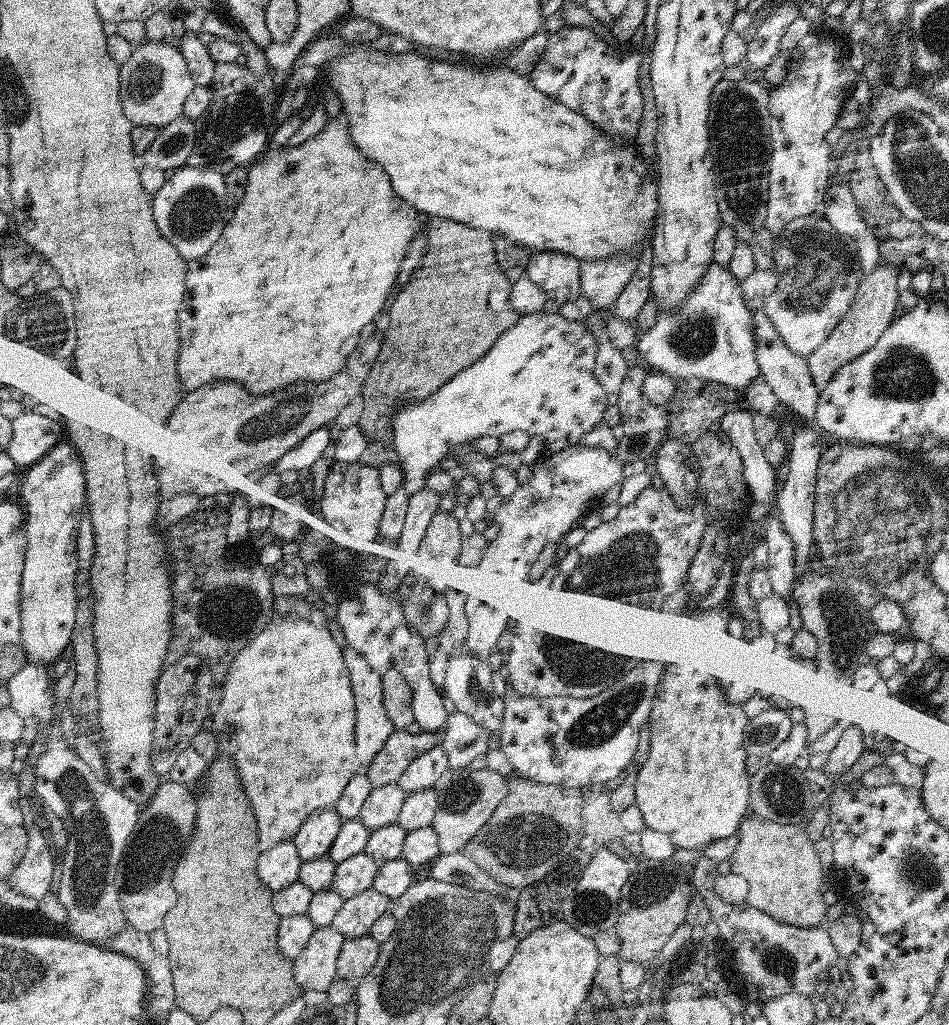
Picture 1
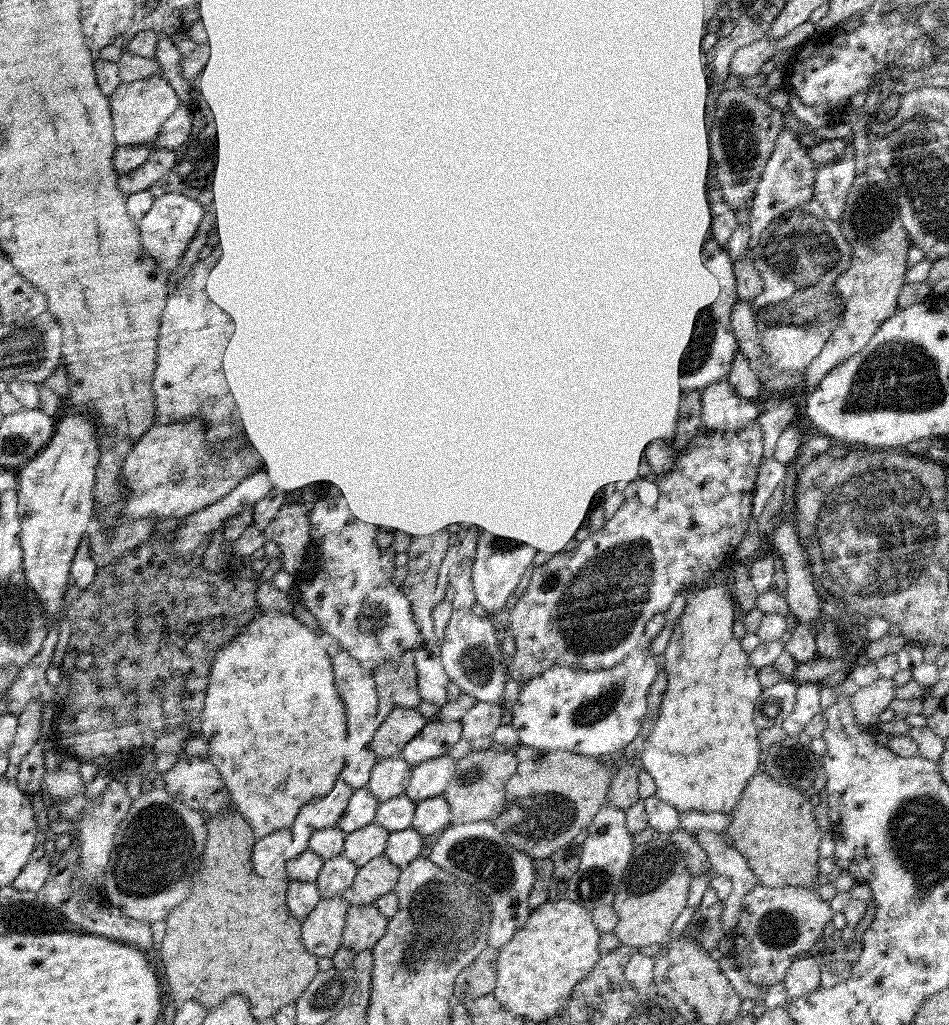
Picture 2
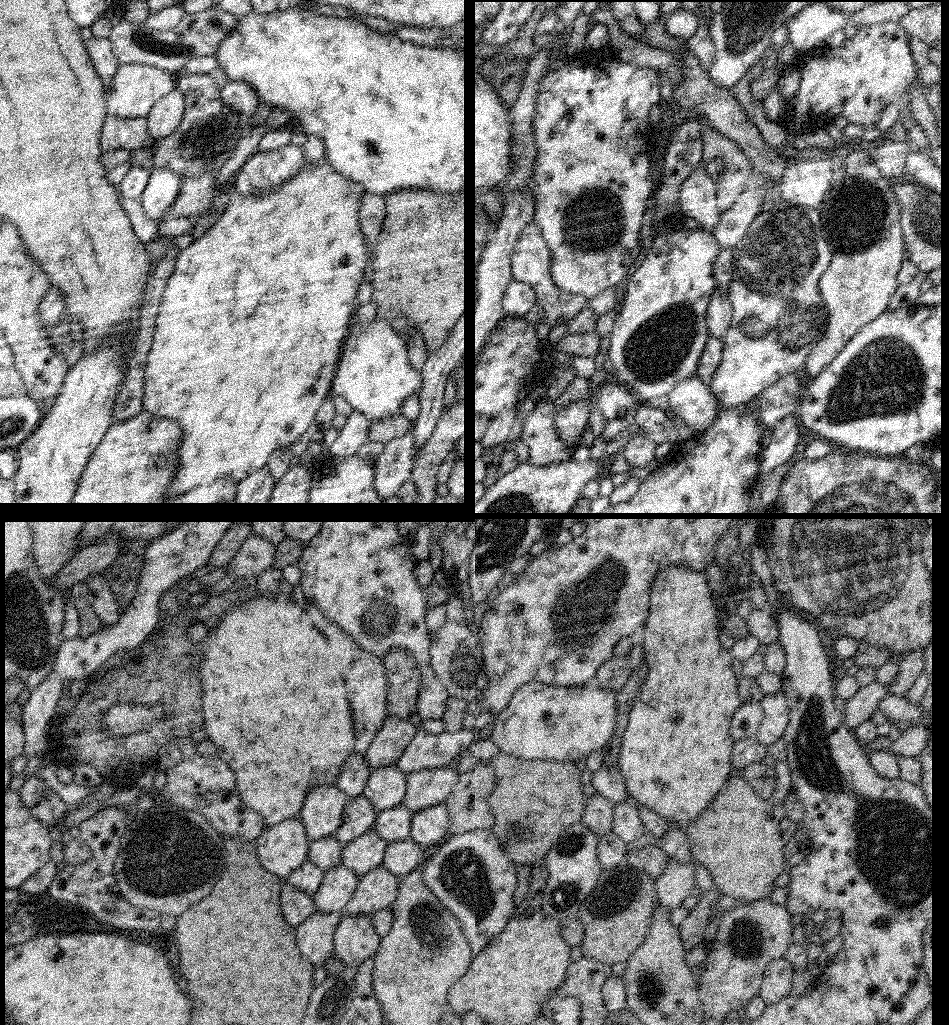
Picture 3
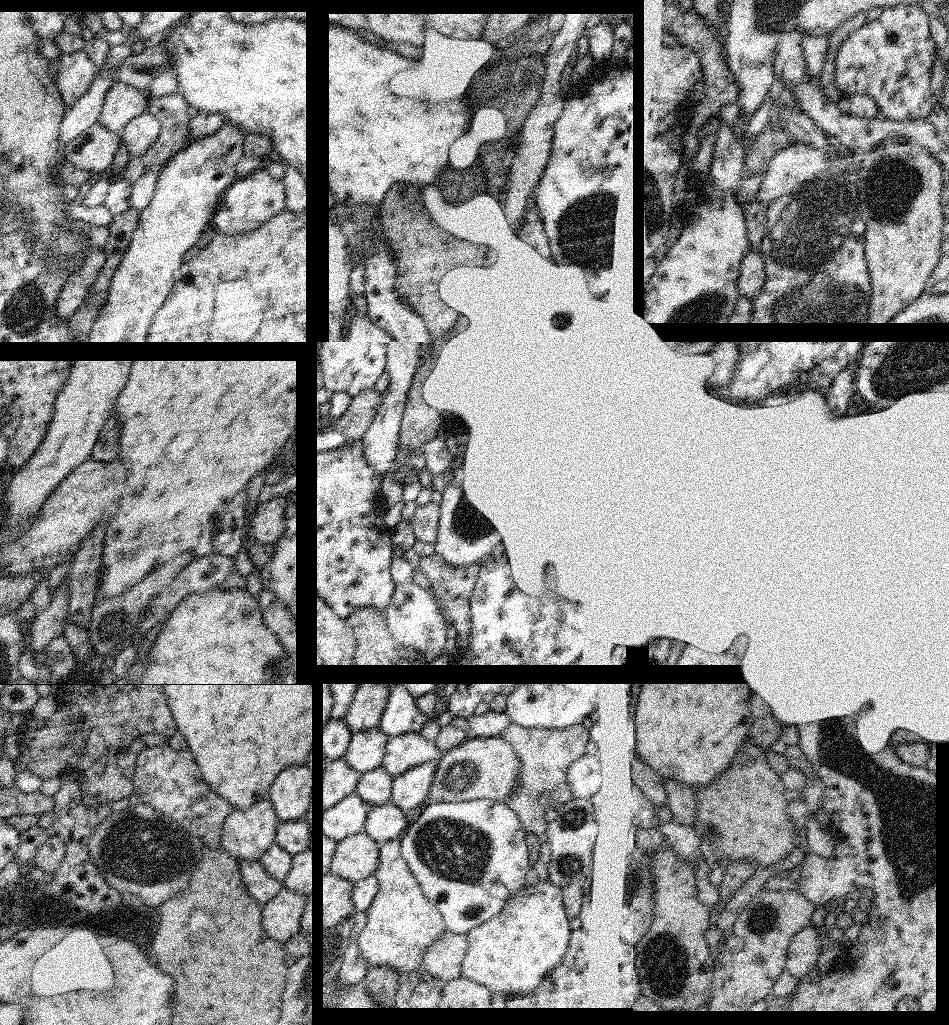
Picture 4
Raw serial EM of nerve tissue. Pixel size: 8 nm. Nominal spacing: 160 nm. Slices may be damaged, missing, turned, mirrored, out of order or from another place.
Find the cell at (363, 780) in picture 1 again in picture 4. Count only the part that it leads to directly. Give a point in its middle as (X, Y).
(336, 736)

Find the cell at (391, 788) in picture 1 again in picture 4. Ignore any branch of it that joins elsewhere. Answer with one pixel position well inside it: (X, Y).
(368, 748)

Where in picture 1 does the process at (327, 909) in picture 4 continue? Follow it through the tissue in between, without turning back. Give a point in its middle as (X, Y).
(359, 955)

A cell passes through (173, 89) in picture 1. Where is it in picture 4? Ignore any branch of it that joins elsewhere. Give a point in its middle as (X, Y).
(123, 102)

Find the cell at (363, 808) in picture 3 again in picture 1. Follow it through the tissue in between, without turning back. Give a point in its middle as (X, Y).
(352, 839)

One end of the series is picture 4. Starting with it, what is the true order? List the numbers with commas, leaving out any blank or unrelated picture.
4, 3, 2, 1

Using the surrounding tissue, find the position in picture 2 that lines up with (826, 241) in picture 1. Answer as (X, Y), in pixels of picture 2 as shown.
(825, 248)

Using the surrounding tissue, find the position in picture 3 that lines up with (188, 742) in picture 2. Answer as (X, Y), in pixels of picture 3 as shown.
(199, 741)

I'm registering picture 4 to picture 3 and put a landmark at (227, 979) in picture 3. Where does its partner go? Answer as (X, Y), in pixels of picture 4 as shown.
(197, 970)

